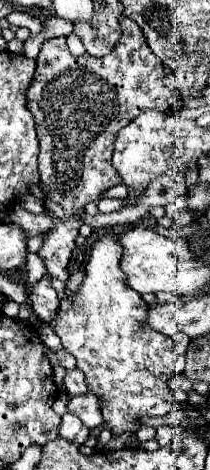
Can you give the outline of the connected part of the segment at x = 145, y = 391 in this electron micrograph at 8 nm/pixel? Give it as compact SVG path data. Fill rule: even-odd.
M109 231L105 237L95 241L89 255L89 263L85 267L87 277L73 299L73 307L69 311L59 313L57 329L55 329L55 333L61 337L63 347L77 359L77 367L85 373L89 391L103 399L105 405L101 407L101 411L113 435L125 431L137 431L139 425L135 425L135 419L141 419L145 415L149 417L167 415L175 403L167 381L173 373L181 371L181 367L179 369L175 367L173 339L145 325L149 305L143 301L139 293L135 293L135 289L129 287L127 275L121 269L121 255L123 255L123 245L119 243L117 231Z

